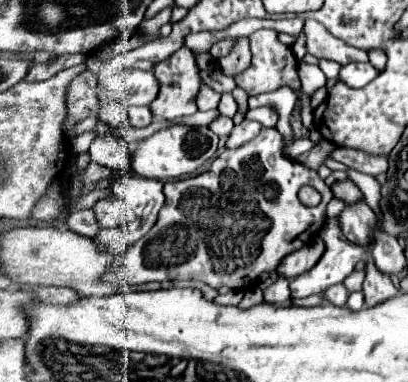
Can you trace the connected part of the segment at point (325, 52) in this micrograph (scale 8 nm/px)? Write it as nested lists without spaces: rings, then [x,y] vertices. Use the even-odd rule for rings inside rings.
[[[307,20],[303,32],[307,34],[307,50],[309,50],[309,54],[313,54],[317,58],[335,60],[335,62],[339,62],[343,66],[349,64],[349,62],[365,62],[367,60],[367,52],[357,50],[353,46],[347,46],[339,38],[333,38],[315,20]]]

